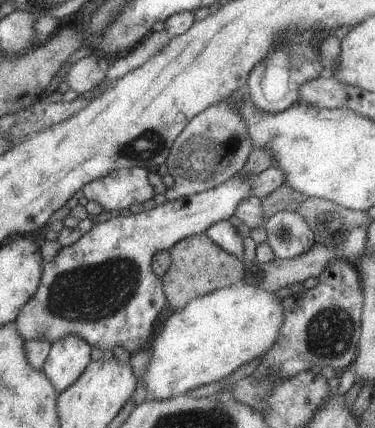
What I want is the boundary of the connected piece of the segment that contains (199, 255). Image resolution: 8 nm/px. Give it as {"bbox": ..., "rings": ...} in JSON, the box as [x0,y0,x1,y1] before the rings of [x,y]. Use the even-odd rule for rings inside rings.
{"bbox":[162,232,245,309],"rings":[[[206,232],[185,237],[182,241],[176,242],[169,252],[172,263],[162,280],[168,305],[174,309],[184,309],[190,300],[220,288],[234,286],[242,282],[245,276],[245,262],[216,245]]]}

